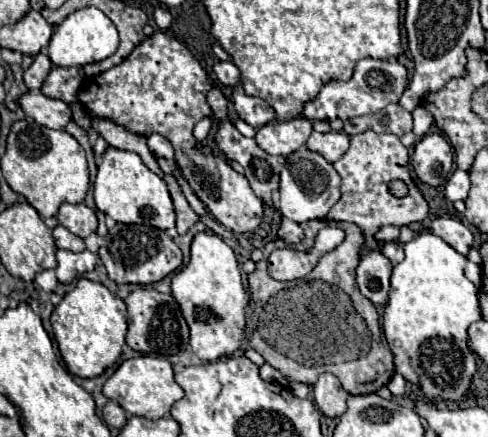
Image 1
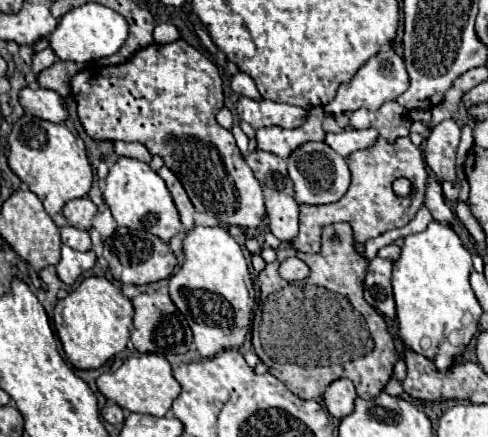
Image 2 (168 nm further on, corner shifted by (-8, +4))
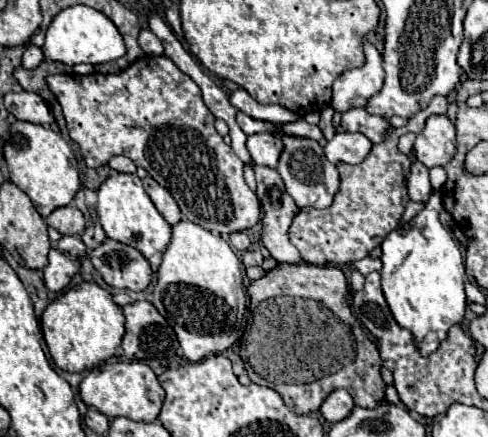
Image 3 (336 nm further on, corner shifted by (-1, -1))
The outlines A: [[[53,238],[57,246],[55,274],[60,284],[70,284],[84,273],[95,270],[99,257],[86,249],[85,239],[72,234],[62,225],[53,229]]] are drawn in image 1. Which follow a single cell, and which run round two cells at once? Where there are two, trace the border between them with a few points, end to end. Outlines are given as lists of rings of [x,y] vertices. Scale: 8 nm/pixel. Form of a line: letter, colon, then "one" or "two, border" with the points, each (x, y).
A: two, border (57, 249), (69, 249), (76, 252), (85, 249)

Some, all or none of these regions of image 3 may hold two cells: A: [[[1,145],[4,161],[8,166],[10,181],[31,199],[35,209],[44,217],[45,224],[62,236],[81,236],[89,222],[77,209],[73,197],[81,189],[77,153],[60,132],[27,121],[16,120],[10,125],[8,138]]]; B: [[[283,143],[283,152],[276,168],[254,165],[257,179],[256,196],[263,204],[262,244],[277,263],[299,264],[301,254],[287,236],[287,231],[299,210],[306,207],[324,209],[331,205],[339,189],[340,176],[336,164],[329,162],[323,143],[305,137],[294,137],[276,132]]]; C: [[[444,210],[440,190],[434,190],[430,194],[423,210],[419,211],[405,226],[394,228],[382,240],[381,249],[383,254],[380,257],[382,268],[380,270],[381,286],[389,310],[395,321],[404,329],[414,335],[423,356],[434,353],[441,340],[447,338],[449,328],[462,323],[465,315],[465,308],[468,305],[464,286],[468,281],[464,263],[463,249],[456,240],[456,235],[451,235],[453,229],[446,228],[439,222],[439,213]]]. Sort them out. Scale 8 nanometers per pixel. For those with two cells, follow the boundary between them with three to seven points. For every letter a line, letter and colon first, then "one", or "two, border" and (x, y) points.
A: two, border (72, 203), (54, 208), (44, 218)
B: two, border (276, 168), (283, 181), (285, 191), (299, 209)
C: one

